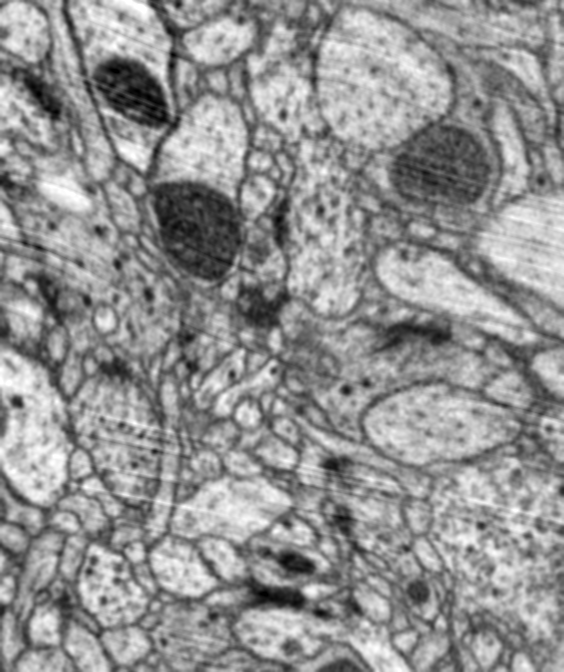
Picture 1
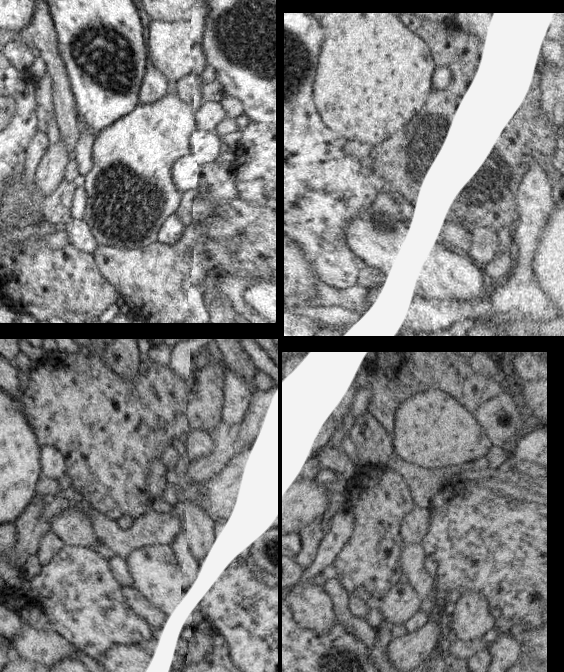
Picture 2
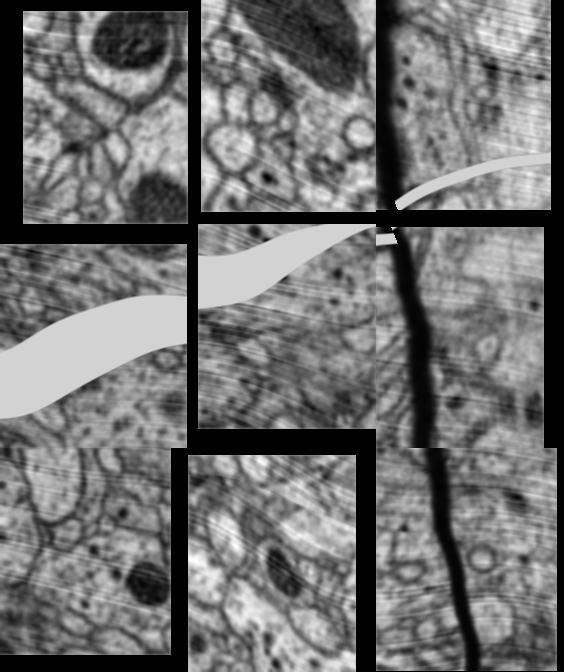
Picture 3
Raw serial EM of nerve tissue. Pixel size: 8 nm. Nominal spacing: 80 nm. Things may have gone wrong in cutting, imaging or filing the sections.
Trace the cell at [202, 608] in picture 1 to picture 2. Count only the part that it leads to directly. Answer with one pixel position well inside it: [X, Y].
[199, 644]

